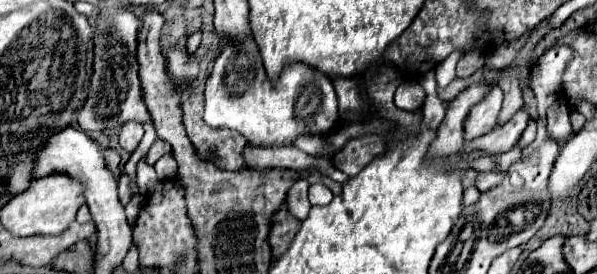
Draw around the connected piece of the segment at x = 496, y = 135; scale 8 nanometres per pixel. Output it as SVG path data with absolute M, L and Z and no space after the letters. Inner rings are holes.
M523 107L521 111L515 113L515 117L507 125L495 127L487 135L467 141L459 153L469 153L469 149L481 149L481 153L485 153L485 155L501 155L519 141L523 129L527 127L527 121L529 121L529 113Z

